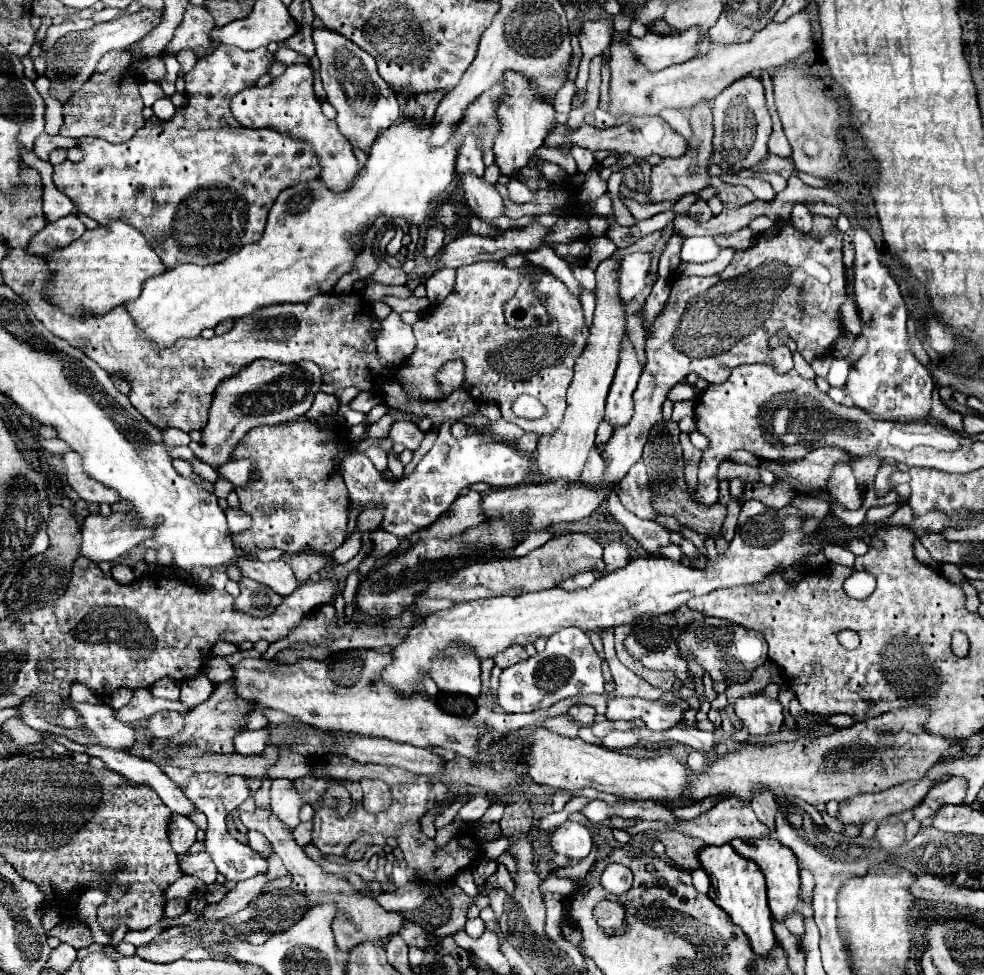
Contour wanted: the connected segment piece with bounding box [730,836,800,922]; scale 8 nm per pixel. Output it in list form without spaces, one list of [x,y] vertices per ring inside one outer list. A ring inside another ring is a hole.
[[[760,836],[760,838],[754,838],[752,842],[744,842],[744,840],[736,838],[730,844],[738,854],[754,860],[760,866],[762,874],[766,876],[766,884],[768,884],[768,904],[770,904],[772,916],[776,920],[784,922],[784,918],[796,910],[796,904],[800,900],[798,898],[800,896],[800,876],[798,876],[798,860],[796,860],[794,852],[772,836]]]

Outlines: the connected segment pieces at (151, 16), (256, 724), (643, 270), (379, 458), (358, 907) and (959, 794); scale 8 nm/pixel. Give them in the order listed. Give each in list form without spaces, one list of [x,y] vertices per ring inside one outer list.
[[[144,8],[142,12],[120,16],[110,22],[98,24],[98,40],[90,46],[92,66],[98,64],[98,60],[110,52],[110,50],[126,50],[126,46],[142,40],[154,26],[158,26],[162,20],[160,12]]]
[[[258,708],[248,716],[248,724],[246,724],[246,730],[260,730],[260,728],[266,728],[270,722],[268,718],[264,716],[264,708]]]
[[[638,252],[624,256],[620,272],[620,296],[626,304],[644,288],[648,268],[650,268],[650,254]]]
[[[382,440],[380,446],[370,446],[364,450],[364,454],[372,460],[378,472],[386,472],[388,468],[388,450],[392,448],[392,440]]]
[[[254,808],[254,812],[242,812],[240,814],[244,826],[248,830],[256,830],[260,834],[264,834],[268,838],[268,842],[272,844],[274,852],[282,858],[284,866],[288,872],[294,874],[294,880],[290,884],[292,890],[300,892],[306,896],[308,904],[310,906],[316,906],[316,904],[326,904],[326,902],[334,902],[338,912],[332,920],[332,932],[334,932],[334,938],[336,938],[336,948],[342,950],[342,952],[350,952],[352,948],[356,948],[358,944],[362,942],[384,942],[388,940],[390,936],[398,934],[406,922],[410,922],[410,918],[402,916],[400,912],[388,912],[384,910],[374,898],[370,896],[360,896],[350,884],[348,880],[344,880],[342,876],[338,874],[330,874],[326,870],[322,870],[322,866],[314,860],[310,860],[304,850],[294,842],[294,836],[292,832],[284,826],[282,820],[278,820],[278,816],[268,810],[268,808]]]
[[[956,776],[956,778],[948,778],[946,782],[936,782],[930,792],[926,794],[926,798],[912,810],[916,820],[924,820],[928,816],[932,816],[936,812],[936,808],[944,806],[944,804],[964,804],[964,796],[966,796],[966,780]]]

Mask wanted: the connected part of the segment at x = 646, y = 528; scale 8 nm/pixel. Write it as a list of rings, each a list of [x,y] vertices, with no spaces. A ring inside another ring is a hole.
[[[614,490],[608,494],[606,502],[608,502],[608,510],[614,516],[614,520],[618,520],[634,536],[634,540],[642,544],[642,548],[646,552],[658,552],[662,546],[670,544],[670,540],[668,540],[670,530],[666,526],[660,526],[654,520],[642,520],[636,514],[628,512],[622,506],[622,502]]]

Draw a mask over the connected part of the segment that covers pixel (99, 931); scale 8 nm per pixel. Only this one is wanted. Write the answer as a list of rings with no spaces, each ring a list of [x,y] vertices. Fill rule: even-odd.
[[[88,889],[80,895],[77,902],[75,918],[89,926],[93,935],[93,943],[111,944],[111,937],[97,921],[97,908],[104,901],[105,894],[102,889]]]

